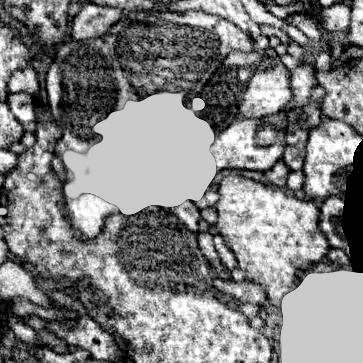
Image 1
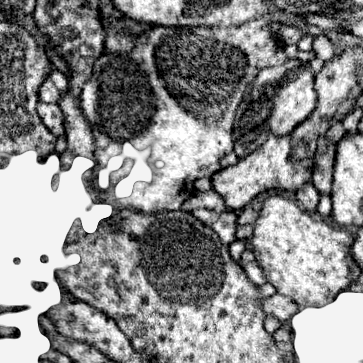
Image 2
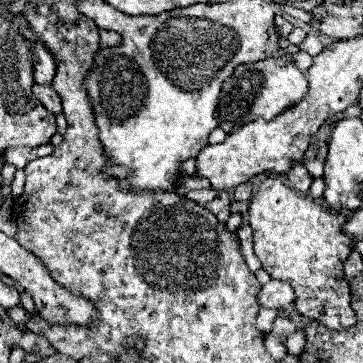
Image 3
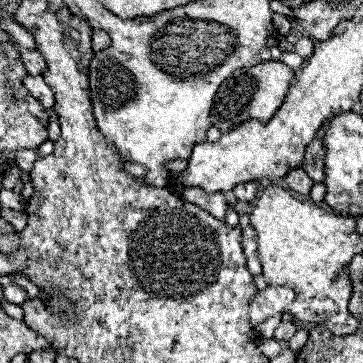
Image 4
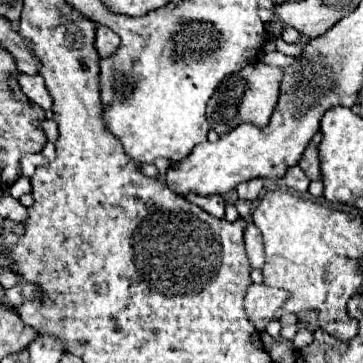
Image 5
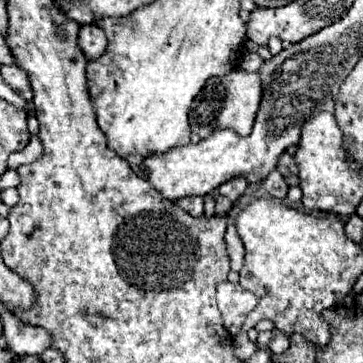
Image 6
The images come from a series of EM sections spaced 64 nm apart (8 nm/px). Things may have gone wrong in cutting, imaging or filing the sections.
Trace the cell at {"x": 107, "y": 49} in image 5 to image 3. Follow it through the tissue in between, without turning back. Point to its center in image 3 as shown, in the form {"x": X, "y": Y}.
{"x": 110, "y": 38}

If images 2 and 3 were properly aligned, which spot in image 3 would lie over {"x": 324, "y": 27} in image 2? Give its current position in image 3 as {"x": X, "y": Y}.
{"x": 318, "y": 26}

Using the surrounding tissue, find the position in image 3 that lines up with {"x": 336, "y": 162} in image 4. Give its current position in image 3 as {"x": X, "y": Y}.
{"x": 334, "y": 158}

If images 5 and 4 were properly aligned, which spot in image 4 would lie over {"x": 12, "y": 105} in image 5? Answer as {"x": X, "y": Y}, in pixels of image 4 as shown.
{"x": 11, "y": 102}

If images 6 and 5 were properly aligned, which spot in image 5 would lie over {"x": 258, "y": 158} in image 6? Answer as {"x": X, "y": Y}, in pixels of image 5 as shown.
{"x": 276, "y": 154}

